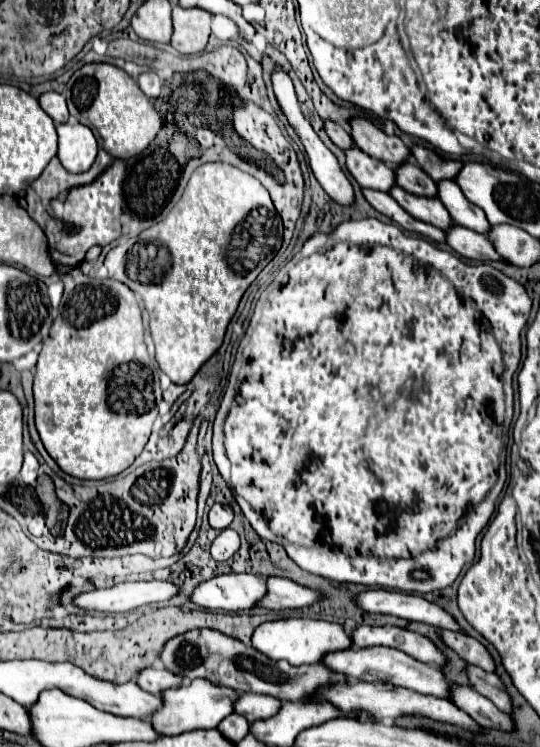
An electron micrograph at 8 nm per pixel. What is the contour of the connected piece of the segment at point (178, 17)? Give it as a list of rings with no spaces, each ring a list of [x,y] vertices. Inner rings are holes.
[[[173,8],[171,46],[181,54],[199,54],[209,40],[211,14],[203,8]]]

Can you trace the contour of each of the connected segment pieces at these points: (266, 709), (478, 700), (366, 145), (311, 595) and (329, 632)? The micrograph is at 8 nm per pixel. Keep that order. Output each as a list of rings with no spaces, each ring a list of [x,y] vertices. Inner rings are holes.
[[[253,692],[239,694],[233,704],[233,712],[245,716],[249,722],[271,718],[277,714],[279,708],[281,708],[281,702],[277,698],[265,696],[265,694],[253,694]]]
[[[453,684],[453,696],[449,700],[457,708],[467,712],[483,728],[497,728],[497,730],[511,730],[513,728],[509,714],[497,710],[497,706],[493,706],[491,700],[477,694],[471,686]]]
[[[353,118],[349,120],[349,126],[351,126],[351,136],[355,146],[359,146],[369,156],[393,166],[405,162],[409,148],[401,142],[401,138],[387,136],[381,128],[377,128],[367,118]]]
[[[265,578],[265,600],[257,604],[257,608],[267,608],[267,610],[285,610],[285,608],[303,608],[321,598],[317,590],[305,588],[301,584],[295,584],[293,580],[287,578]]]
[[[287,618],[287,620],[265,622],[255,628],[251,642],[253,642],[253,648],[269,656],[271,660],[287,660],[293,666],[317,664],[325,652],[345,650],[351,646],[349,634],[345,634],[345,630],[339,624],[323,622],[323,620],[307,620],[307,618]]]

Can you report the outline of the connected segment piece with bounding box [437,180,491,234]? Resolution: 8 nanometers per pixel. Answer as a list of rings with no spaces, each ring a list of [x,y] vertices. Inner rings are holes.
[[[453,180],[437,182],[437,198],[445,204],[449,214],[453,216],[453,222],[481,234],[485,234],[491,228],[491,224],[485,218],[485,212],[479,206],[471,204]]]

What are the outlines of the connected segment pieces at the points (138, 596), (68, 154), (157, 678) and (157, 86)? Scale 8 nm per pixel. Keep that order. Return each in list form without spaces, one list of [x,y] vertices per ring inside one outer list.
[[[123,582],[111,588],[97,588],[73,598],[73,606],[85,612],[129,612],[137,606],[163,602],[177,594],[177,586],[171,582]]]
[[[65,122],[57,126],[57,134],[59,134],[57,158],[61,160],[61,164],[73,174],[89,170],[99,150],[91,128],[79,122],[77,124]]]
[[[145,668],[145,670],[141,670],[137,674],[135,682],[137,682],[139,688],[145,688],[145,692],[159,694],[159,692],[163,692],[167,688],[179,686],[181,676],[171,674],[169,670],[163,670],[163,668]]]
[[[143,72],[139,78],[139,88],[149,96],[149,98],[157,98],[159,92],[161,92],[161,78],[155,74],[155,72]]]

